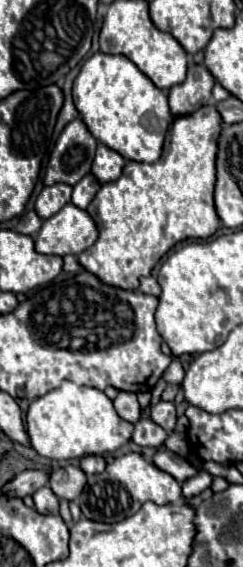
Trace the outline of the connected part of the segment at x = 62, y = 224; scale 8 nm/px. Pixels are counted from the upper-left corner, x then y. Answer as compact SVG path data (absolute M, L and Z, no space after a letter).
M66 203L56 215L44 219L36 241L36 251L44 255L78 255L98 239L98 229L90 213Z

